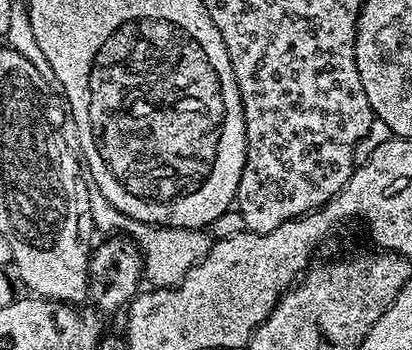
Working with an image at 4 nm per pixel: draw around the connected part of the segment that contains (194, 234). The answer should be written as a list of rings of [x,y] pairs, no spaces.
[[[93,185],[90,188],[83,197],[83,207],[90,225],[101,231],[100,234],[121,234],[132,239],[141,254],[142,278],[154,288],[171,287],[179,283],[185,272],[197,266],[201,257],[212,247],[212,238],[198,228],[159,227],[156,224],[140,223],[119,214],[116,207],[106,201],[105,194],[99,187]]]

